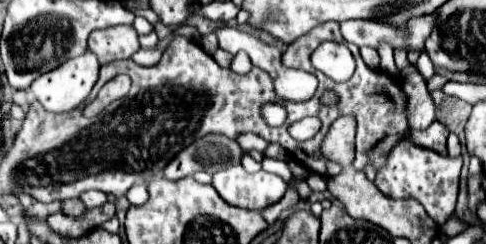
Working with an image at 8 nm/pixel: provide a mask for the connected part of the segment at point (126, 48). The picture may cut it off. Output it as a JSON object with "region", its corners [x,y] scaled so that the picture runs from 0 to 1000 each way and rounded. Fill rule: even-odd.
{"region":[[[243,102],[226,119],[198,119],[181,152],[181,201],[198,217],[206,266],[243,250],[243,242],[267,242],[272,217],[288,201],[284,143],[267,102]]]}

